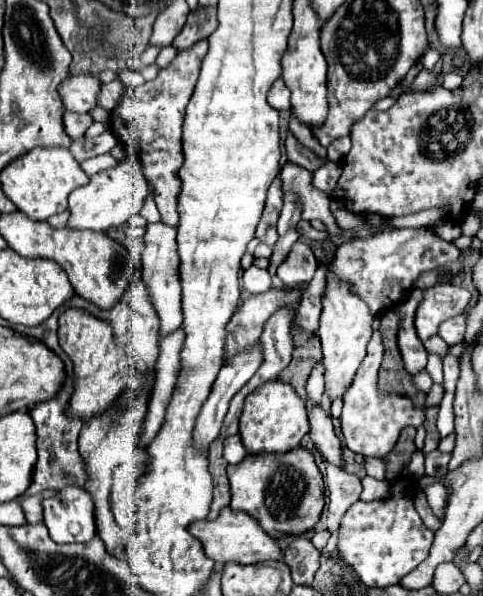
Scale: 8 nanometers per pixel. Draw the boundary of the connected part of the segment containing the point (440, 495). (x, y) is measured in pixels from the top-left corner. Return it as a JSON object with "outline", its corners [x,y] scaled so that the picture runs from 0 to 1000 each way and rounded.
{"outline":[[[896,810],[892,817],[880,817],[880,827],[884,827],[884,841],[888,841],[888,851],[901,861],[901,867],[917,871],[917,847],[925,837],[921,817],[913,810]]]}

